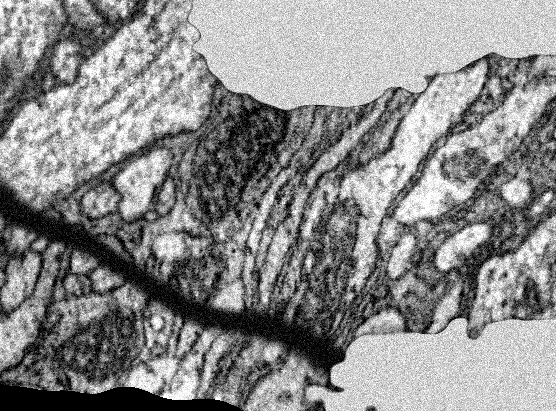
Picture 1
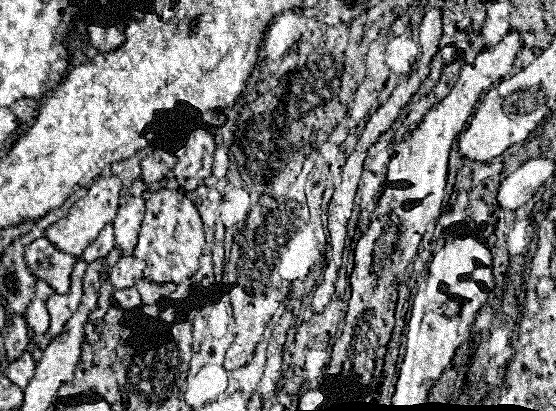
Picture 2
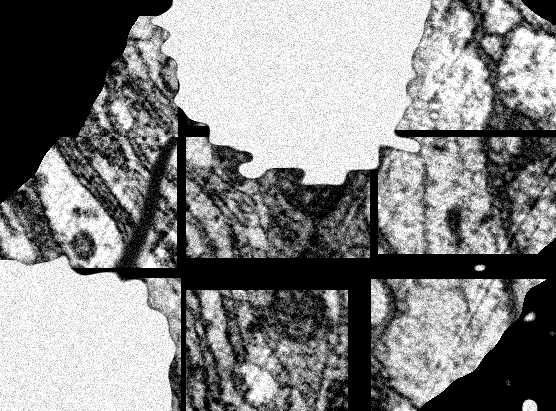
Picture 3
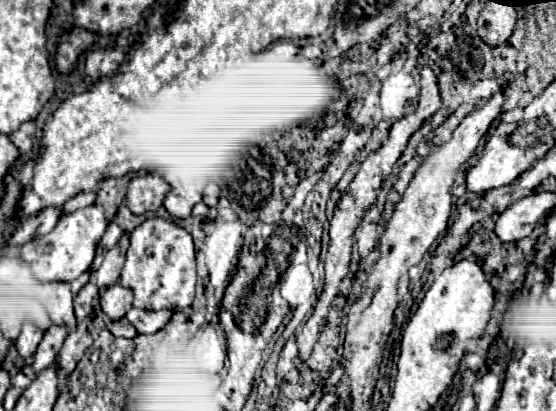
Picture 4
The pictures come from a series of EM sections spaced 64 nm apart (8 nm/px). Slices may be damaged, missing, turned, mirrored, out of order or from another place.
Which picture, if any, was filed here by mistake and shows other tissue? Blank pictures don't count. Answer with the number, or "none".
none

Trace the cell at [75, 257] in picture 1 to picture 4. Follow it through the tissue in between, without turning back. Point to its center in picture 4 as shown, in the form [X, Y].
[116, 301]

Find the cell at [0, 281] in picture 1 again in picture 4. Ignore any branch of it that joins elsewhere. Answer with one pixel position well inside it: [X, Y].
[32, 337]

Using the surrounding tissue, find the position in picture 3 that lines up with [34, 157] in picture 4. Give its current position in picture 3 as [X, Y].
[465, 40]

